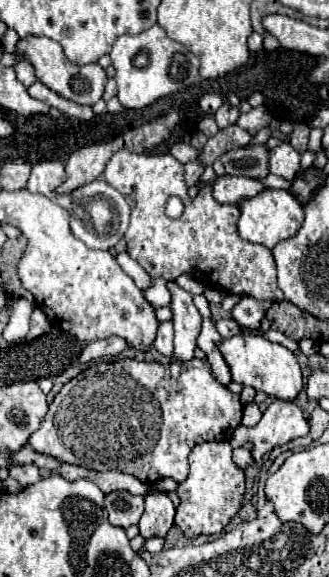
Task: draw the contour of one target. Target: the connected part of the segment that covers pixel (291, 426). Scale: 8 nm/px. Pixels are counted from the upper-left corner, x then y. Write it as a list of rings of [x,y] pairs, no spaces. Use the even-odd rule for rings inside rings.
[[[274,399],[264,411],[258,425],[254,427],[240,425],[234,431],[230,445],[242,447],[246,441],[250,441],[254,445],[252,457],[260,459],[264,453],[272,451],[276,445],[284,445],[296,437],[304,437],[308,429],[310,429],[308,421],[302,415],[300,407],[296,407],[292,401]]]

